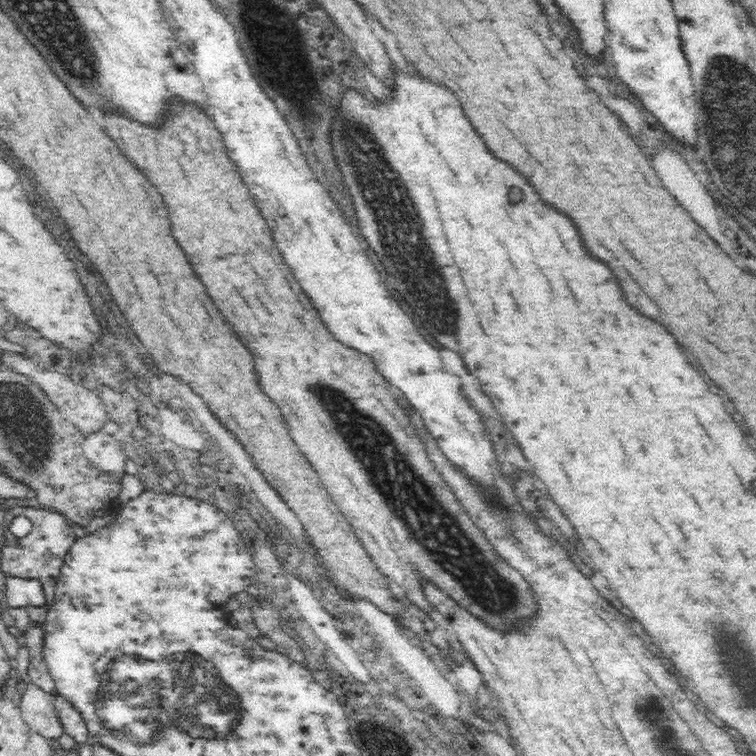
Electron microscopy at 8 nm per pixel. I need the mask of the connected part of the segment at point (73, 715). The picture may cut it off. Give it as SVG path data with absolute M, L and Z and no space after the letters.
M53 695L53 707L62 723L63 730L76 739L78 744L86 742L90 737L88 725L82 717L82 711L74 706L74 702L62 695Z

